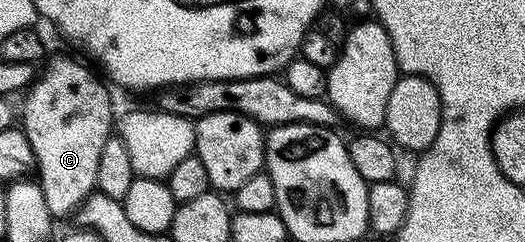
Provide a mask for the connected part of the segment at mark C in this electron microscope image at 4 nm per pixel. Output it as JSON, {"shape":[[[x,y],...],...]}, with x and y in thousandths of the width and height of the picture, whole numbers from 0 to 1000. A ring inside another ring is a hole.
{"shape":[[[137,244],[103,248],[93,269],[91,298],[82,310],[84,298],[51,364],[44,397],[42,537],[57,583],[69,653],[67,702],[76,707],[74,736],[88,760],[91,876],[103,897],[135,893],[145,860],[185,785],[187,649],[194,649],[194,599],[202,599],[217,541],[213,393],[183,331],[183,310],[171,281],[158,277]]]}

